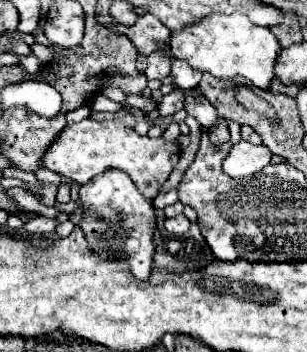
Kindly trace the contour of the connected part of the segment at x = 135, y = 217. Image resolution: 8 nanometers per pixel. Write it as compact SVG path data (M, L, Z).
M107 169L93 177L87 185L81 185L79 201L85 209L85 217L81 219L79 227L83 229L91 251L99 253L101 257L125 257L135 277L147 279L155 253L155 215L151 201L143 199L131 177L121 169Z

